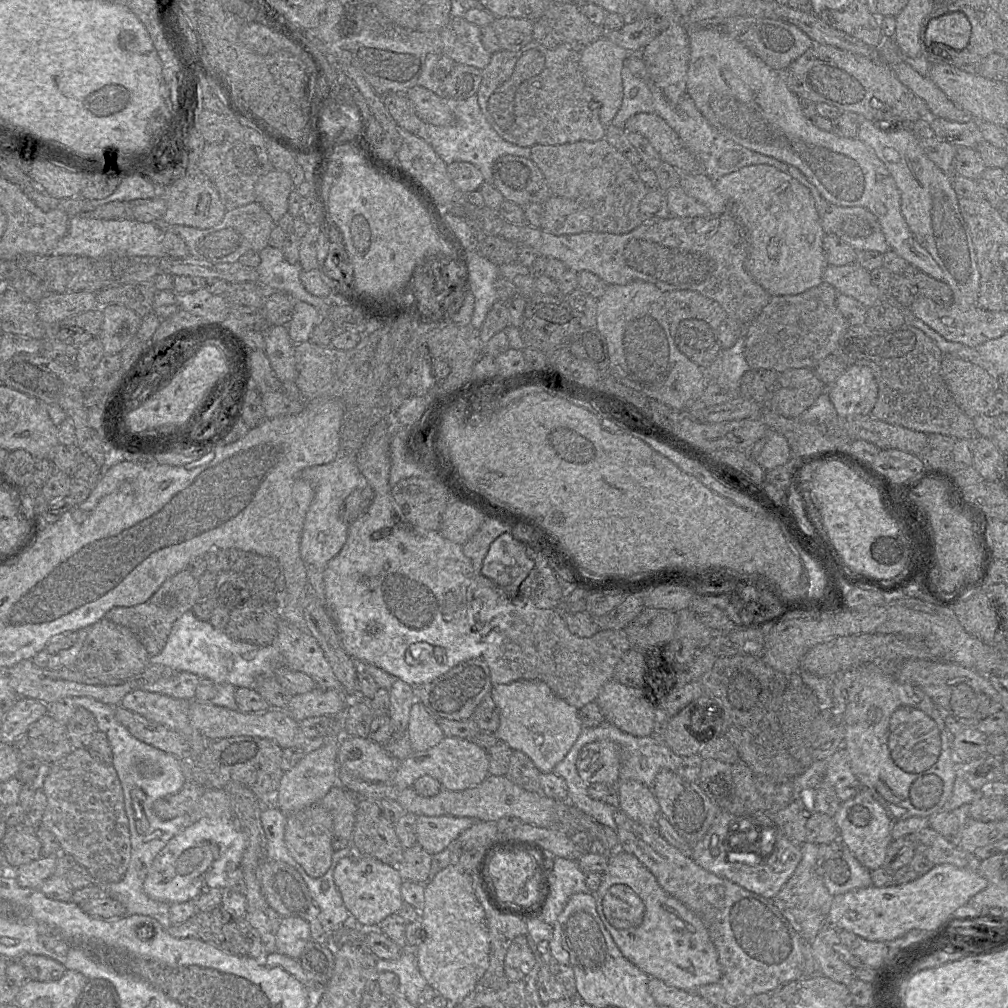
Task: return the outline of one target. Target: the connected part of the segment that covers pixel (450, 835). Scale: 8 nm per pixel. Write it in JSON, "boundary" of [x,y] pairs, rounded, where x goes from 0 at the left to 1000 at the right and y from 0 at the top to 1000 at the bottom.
{"boundary":[[[414,810],[414,838],[431,848],[446,840],[453,830],[471,815],[471,813],[465,811]]]}

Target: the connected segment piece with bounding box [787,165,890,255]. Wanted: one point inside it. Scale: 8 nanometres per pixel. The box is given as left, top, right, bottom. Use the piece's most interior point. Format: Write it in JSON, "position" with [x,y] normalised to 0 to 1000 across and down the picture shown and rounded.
{"position":[850,224]}

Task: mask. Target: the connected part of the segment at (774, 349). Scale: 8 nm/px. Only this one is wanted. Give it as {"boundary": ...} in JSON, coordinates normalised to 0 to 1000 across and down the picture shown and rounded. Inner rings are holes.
{"boundary":[[[815,280],[795,292],[767,294],[754,311],[738,325],[738,352],[744,366],[767,367],[771,370],[783,366],[808,366],[816,356],[829,349],[831,340],[842,324],[829,304],[831,290],[819,280]]]}

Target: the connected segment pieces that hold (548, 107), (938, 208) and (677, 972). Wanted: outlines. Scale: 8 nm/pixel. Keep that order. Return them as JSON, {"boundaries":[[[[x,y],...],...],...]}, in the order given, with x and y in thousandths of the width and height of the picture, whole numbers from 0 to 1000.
{"boundaries":[[[[528,40],[514,51],[488,54],[473,91],[477,111],[501,140],[517,146],[590,141],[600,135],[592,102],[579,81],[575,53],[561,44],[544,49]]],[[[858,118],[851,124],[850,137],[864,147],[888,179],[894,194],[894,211],[908,238],[918,246],[936,270],[936,279],[942,285],[945,299],[951,303],[968,303],[972,271],[959,221],[950,203],[950,194],[943,183],[943,173],[924,160],[913,145],[912,133],[904,127],[875,129]]],[[[614,842],[604,846],[602,862],[589,889],[593,908],[617,946],[645,969],[686,984],[695,978],[710,975],[715,970],[716,960],[712,945],[696,913],[662,886],[628,847]]]]}

